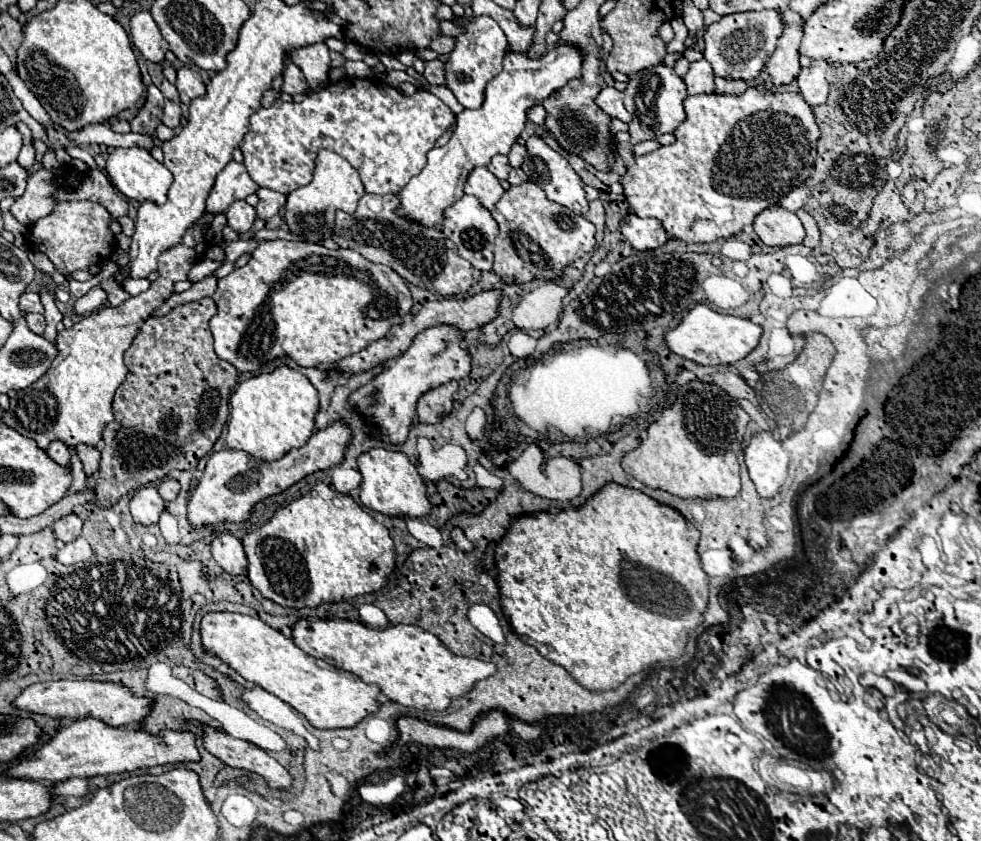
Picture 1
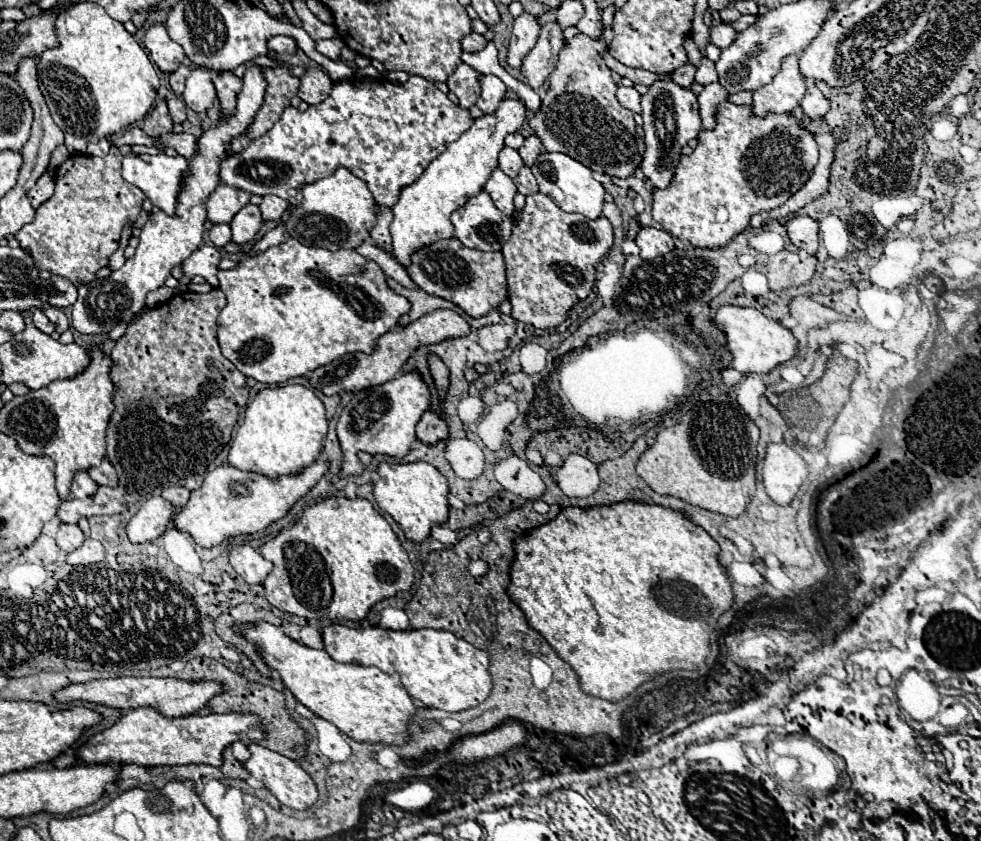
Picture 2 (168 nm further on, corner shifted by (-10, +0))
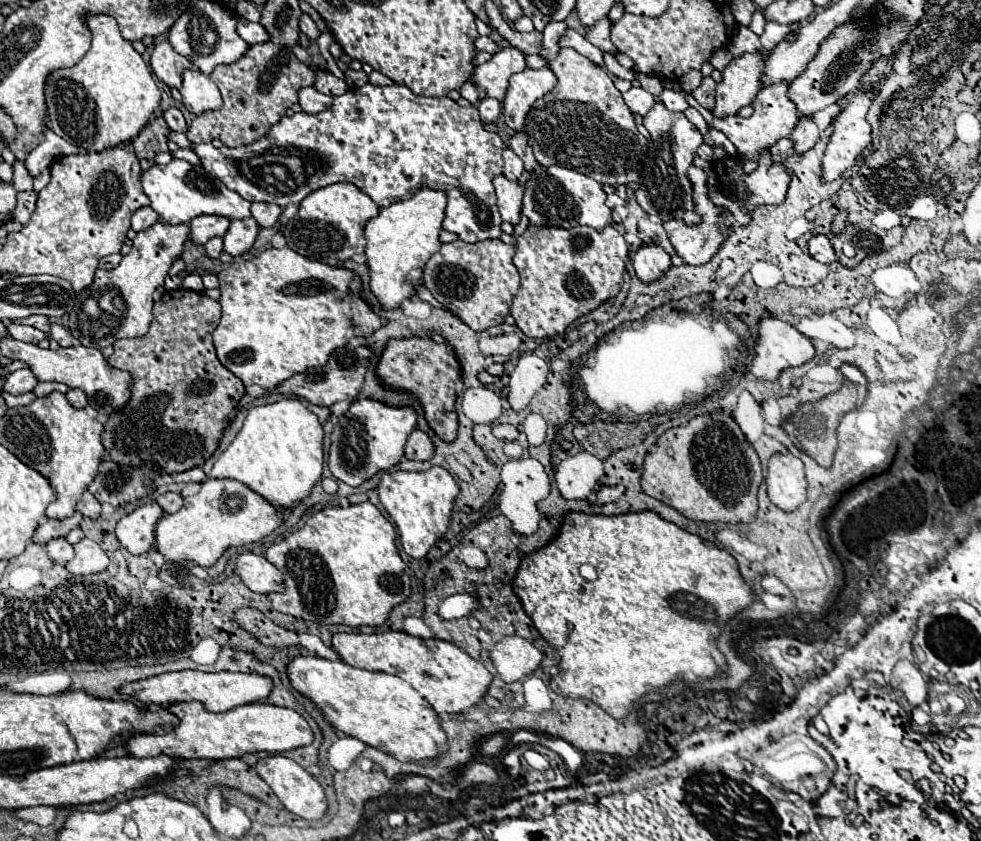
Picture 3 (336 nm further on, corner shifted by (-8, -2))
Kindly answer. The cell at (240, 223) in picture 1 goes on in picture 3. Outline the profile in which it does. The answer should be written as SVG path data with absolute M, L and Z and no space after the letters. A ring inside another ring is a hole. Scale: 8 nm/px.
M254 218L242 220L242 222L232 222L228 232L224 234L224 252L230 256L242 256L244 252L248 252L256 240L258 234L258 224L254 222Z

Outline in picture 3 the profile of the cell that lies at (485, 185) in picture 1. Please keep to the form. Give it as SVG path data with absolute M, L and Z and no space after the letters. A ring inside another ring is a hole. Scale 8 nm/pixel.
M496 176L494 188L496 188L496 198L498 198L496 204L502 214L502 220L516 226L520 222L520 206L522 206L524 186L520 186L518 182L510 182L506 176Z

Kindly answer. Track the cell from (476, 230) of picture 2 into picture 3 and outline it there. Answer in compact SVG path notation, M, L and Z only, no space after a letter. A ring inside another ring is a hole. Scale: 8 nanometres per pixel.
M364 84L360 88L352 88L348 90L346 94L342 96L334 96L334 104L320 112L320 114L306 114L306 112L298 112L294 114L292 118L290 116L282 116L282 120L278 124L272 126L272 130L260 138L258 142L252 142L248 146L240 146L240 148L214 148L212 144L194 144L194 152L200 156L202 160L202 166L206 166L206 170L210 170L210 174L214 174L216 178L220 178L226 186L230 186L230 190L236 190L238 194L242 194L242 198L250 200L250 202L274 202L282 208L282 226L286 224L286 220L290 220L296 212L298 212L298 204L314 190L322 188L322 186L330 186L330 184L338 184L338 182L348 182L348 184L354 184L358 190L362 190L364 194L368 194L380 208L382 206L390 206L398 200L406 200L410 196L414 196L418 190L422 188L432 188L432 190L440 190L446 194L448 198L448 206L446 206L446 216L444 216L444 222L442 222L442 228L444 230L450 230L454 234L460 236L460 240L464 242L480 242L480 240L486 240L486 238L500 238L502 230L500 230L500 224L502 224L502 218L500 218L500 212L496 208L496 194L494 194L494 186L492 186L492 180L494 176L502 174L502 152L504 152L506 144L504 140L496 134L496 132L490 132L482 126L480 122L480 116L478 116L478 110L474 106L468 106L468 108L462 108L458 106L452 98L426 98L426 96L416 96L412 94L406 86L372 86L372 84Z

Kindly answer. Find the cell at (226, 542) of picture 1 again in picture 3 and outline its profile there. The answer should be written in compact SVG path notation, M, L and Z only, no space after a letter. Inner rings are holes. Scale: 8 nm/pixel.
M246 552L238 556L238 574L242 582L258 594L270 594L270 592L282 592L284 590L284 574L270 564L264 556L258 556L254 552Z

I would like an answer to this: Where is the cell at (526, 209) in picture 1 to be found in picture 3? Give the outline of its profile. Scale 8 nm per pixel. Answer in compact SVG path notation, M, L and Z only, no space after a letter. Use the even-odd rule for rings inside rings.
M530 226L522 236L512 238L510 234L502 233L500 238L510 244L514 242L516 254L514 254L514 266L520 272L520 288L512 302L512 316L516 318L518 328L532 338L552 338L564 334L564 330L580 316L596 310L606 300L616 298L616 294L622 288L622 276L624 266L628 260L630 244L626 238L616 232L612 226L606 226L602 232L596 232L588 226L574 226L570 230L562 228L534 228Z

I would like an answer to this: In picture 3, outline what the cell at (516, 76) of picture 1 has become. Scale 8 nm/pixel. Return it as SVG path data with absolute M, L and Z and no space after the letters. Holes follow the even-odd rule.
M420 190L408 200L380 208L378 216L366 222L364 238L366 238L366 266L370 274L370 290L384 310L402 306L402 302L412 298L416 288L422 286L422 278L414 274L420 272L426 266L428 258L436 254L442 246L438 234L442 230L444 208L446 208L446 194L442 194L440 190Z

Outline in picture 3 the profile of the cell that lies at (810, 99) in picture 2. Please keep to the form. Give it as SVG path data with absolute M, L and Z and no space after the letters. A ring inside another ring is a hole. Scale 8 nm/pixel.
M802 118L796 124L796 128L790 132L788 138L794 142L794 152L796 154L804 154L818 142L820 132L818 132L818 128L816 128L812 118Z

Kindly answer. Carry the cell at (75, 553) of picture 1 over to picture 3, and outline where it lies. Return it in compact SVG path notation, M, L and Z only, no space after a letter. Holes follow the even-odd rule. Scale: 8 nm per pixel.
M82 538L74 544L74 558L66 564L66 570L74 576L90 576L108 568L110 560L106 552L90 538Z

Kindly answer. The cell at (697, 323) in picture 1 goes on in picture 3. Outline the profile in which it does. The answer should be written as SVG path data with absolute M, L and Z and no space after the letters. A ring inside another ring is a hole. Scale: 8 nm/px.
M764 318L764 320L760 320L760 336L756 340L756 354L750 364L750 372L760 380L774 382L774 380L778 380L782 370L786 370L790 366L802 366L802 364L810 362L814 356L816 356L816 348L810 342L810 338L800 334L792 324L776 320L776 318Z

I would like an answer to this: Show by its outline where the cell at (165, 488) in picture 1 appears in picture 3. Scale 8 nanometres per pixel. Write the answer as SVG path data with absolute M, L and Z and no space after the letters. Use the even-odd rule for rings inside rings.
M166 492L166 494L162 494L162 496L158 496L156 498L156 502L160 504L160 508L164 510L164 512L178 512L180 508L182 508L182 496L180 494L172 494L172 492Z

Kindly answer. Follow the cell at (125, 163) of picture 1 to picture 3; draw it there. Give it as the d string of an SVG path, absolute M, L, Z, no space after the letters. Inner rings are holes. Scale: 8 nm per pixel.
M172 160L166 166L152 166L142 174L144 194L150 198L150 206L160 214L168 224L188 224L192 218L202 214L224 216L228 220L250 218L250 202L244 200L238 192L226 188L218 178L206 172L202 166L192 166L186 160Z

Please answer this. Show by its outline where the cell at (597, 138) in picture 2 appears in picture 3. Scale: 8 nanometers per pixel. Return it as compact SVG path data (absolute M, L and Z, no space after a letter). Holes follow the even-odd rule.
M562 48L550 68L558 84L534 102L524 126L538 164L566 166L594 178L598 184L638 182L648 154L648 140L638 132L634 114L624 104L608 72L572 48Z

